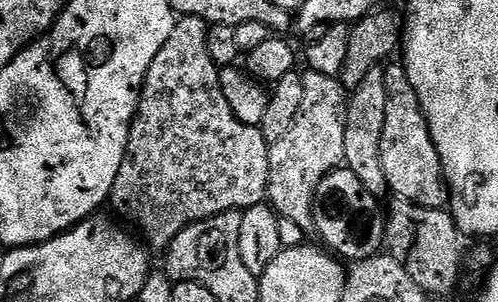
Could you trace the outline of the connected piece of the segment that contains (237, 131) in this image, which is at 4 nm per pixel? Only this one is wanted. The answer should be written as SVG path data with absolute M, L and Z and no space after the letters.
M180 17L176 22L174 31L170 31L170 39L162 43L162 51L154 55L154 63L150 63L150 71L144 80L144 86L140 92L140 102L136 108L136 113L132 116L132 126L128 132L128 146L122 159L122 167L118 167L118 175L114 179L110 205L113 205L154 248L159 251L167 250L172 240L180 234L186 227L198 223L202 219L210 219L214 215L222 215L231 209L245 210L255 205L265 204L268 195L268 176L270 175L270 159L268 150L270 143L262 135L259 127L248 126L240 122L234 111L231 110L230 103L226 101L223 90L220 87L220 69L213 65L208 50L208 34L206 23L197 17Z

